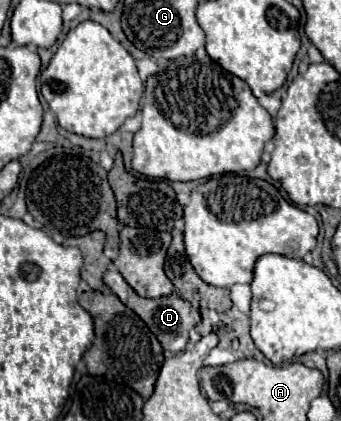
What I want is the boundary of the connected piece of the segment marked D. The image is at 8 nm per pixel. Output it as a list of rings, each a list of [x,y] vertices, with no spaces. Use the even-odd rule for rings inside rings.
[[[108,271],[104,275],[104,283],[112,289],[112,293],[122,303],[126,303],[148,325],[148,329],[156,335],[156,339],[162,343],[162,347],[166,351],[178,353],[178,351],[182,351],[188,345],[188,333],[190,333],[190,327],[194,327],[194,317],[192,317],[192,325],[190,325],[190,303],[188,301],[184,301],[178,295],[168,295],[168,297],[158,297],[158,299],[138,297],[136,291],[124,281],[124,277],[118,271]]]

